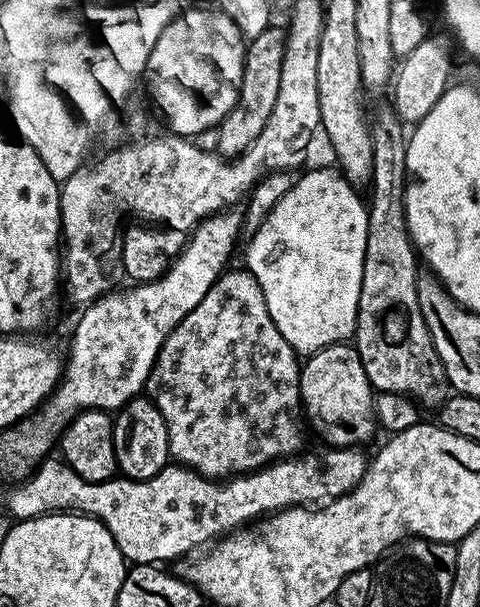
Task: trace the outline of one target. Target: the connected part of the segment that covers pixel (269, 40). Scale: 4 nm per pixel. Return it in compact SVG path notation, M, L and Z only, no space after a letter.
M269 24L258 36L247 43L244 52L244 71L240 81L240 91L236 97L234 108L220 121L216 134L215 153L221 156L235 156L246 152L254 140L258 140L258 132L266 128L266 120L270 120L270 112L274 112L274 100L278 100L278 84L282 77L282 56L286 52L286 30L283 25Z

